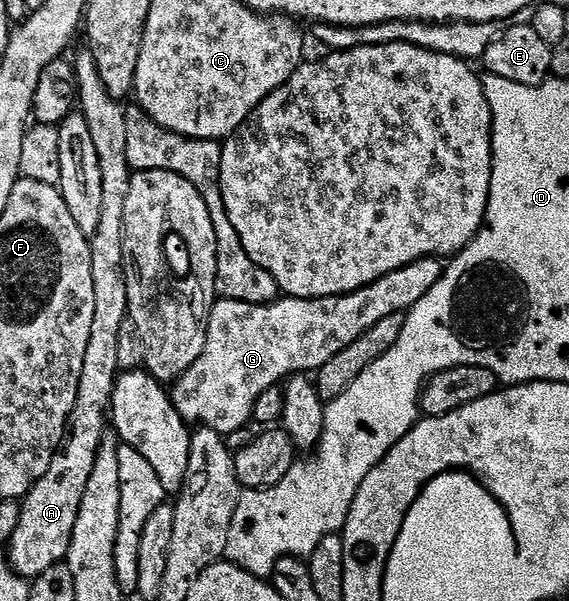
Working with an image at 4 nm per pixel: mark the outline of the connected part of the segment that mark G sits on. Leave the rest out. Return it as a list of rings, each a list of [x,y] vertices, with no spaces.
[[[423,257],[370,283],[365,289],[343,293],[341,297],[309,299],[285,296],[273,301],[271,305],[217,300],[208,320],[208,338],[202,355],[198,355],[194,367],[190,367],[190,371],[186,371],[171,386],[170,396],[178,415],[182,415],[182,419],[193,426],[212,428],[223,435],[245,428],[252,421],[254,403],[258,403],[258,395],[262,395],[262,391],[277,388],[293,375],[308,375],[319,371],[327,361],[334,359],[334,355],[338,355],[338,351],[342,351],[342,347],[350,347],[354,339],[366,335],[366,331],[370,331],[374,323],[386,319],[386,315],[407,314],[412,305],[418,303],[418,299],[422,299],[422,295],[426,295],[426,291],[430,291],[434,283],[438,283],[445,268],[445,262],[441,258]]]

